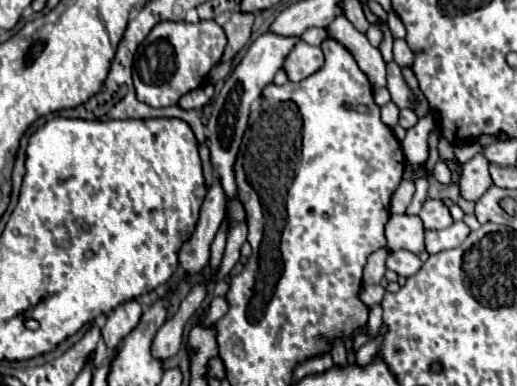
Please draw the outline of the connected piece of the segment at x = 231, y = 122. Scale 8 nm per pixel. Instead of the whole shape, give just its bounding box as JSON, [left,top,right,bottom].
[207,32,297,200]

